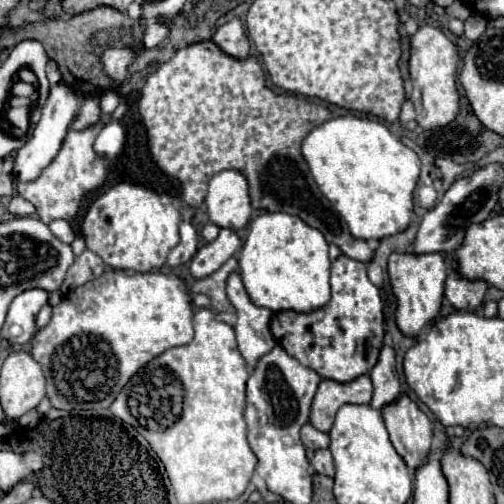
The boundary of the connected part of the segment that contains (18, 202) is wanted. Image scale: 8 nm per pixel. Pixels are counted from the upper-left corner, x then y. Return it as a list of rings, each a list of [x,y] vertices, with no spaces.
[[[15,195],[9,203],[9,213],[15,215],[15,217],[25,217],[25,215],[35,215],[37,209],[35,209],[33,203],[29,203],[29,201],[21,199],[19,195]]]

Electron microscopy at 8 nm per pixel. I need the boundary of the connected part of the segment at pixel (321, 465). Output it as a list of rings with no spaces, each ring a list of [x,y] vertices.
[[[327,449],[325,451],[315,451],[315,457],[311,461],[311,467],[315,469],[315,473],[327,475],[327,477],[333,477],[335,475],[333,459],[331,459],[331,453]]]

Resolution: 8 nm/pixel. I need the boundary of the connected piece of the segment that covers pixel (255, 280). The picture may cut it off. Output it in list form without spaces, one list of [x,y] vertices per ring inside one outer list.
[[[261,213],[257,215],[249,225],[249,235],[243,245],[241,257],[239,257],[239,275],[243,279],[243,285],[251,297],[251,301],[257,307],[271,309],[273,313],[279,311],[299,311],[299,313],[311,313],[315,309],[321,309],[331,299],[329,289],[329,269],[331,261],[327,255],[327,241],[321,235],[321,231],[305,225],[301,219],[289,213]]]

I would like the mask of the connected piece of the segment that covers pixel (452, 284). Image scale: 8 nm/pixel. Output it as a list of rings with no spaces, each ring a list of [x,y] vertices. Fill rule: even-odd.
[[[451,273],[445,281],[445,297],[459,311],[475,311],[483,305],[487,293],[485,281],[465,281],[457,273]]]

